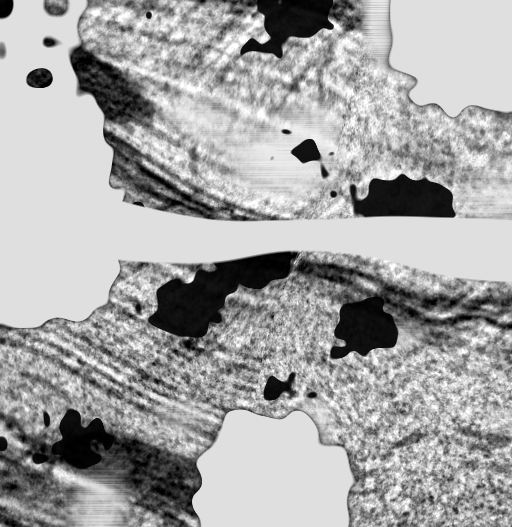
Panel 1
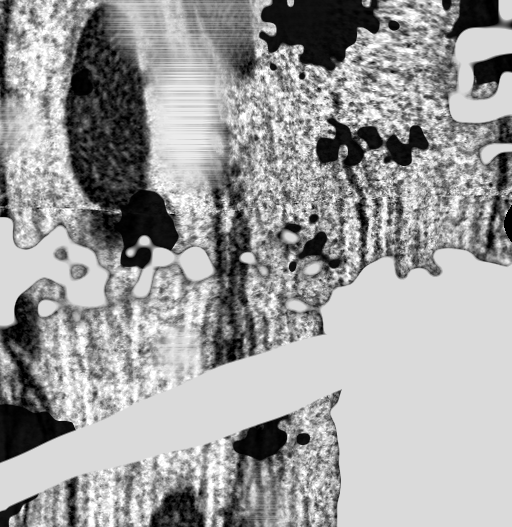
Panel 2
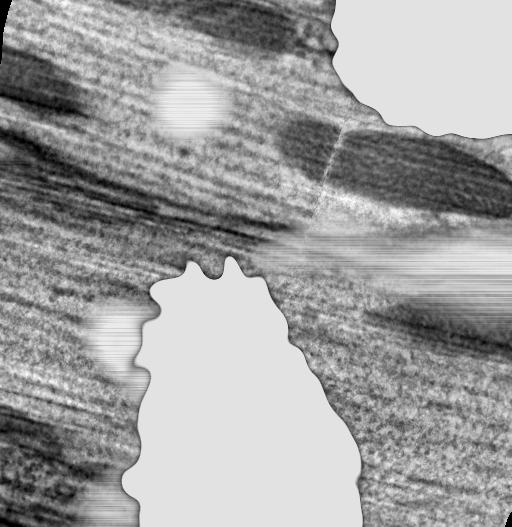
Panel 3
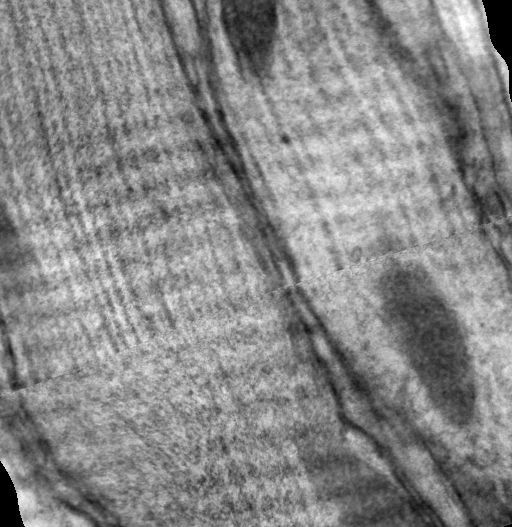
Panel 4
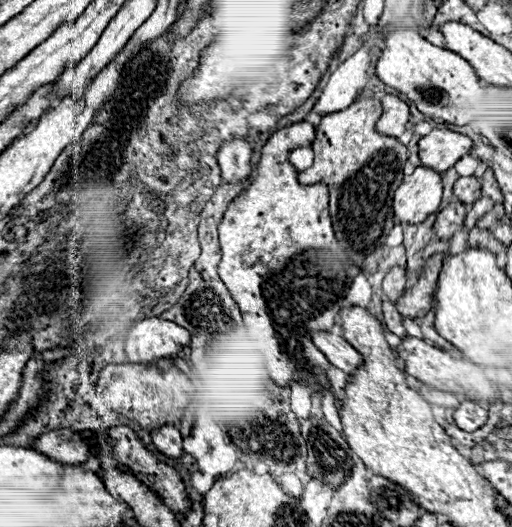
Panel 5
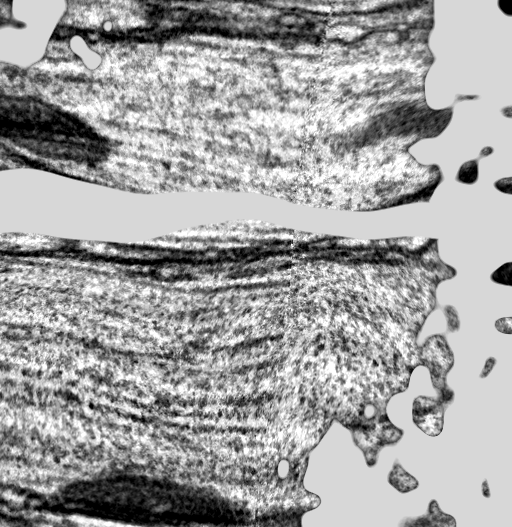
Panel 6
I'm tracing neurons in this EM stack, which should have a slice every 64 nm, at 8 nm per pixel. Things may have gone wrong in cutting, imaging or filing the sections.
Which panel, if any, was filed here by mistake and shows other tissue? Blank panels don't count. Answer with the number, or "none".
5

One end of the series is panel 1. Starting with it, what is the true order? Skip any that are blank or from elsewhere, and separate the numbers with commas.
1, 6, 4, 2, 3

